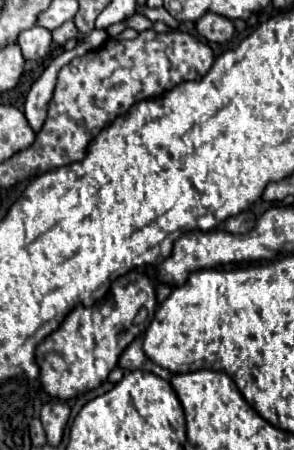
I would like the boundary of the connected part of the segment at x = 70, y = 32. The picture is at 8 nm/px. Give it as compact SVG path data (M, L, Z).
M72 20L66 22L66 24L62 24L60 28L56 28L56 30L52 32L52 40L54 40L56 44L60 44L60 46L64 46L68 40L72 40L72 38L76 38L76 36L78 36L78 30L76 30L76 26L74 26Z

